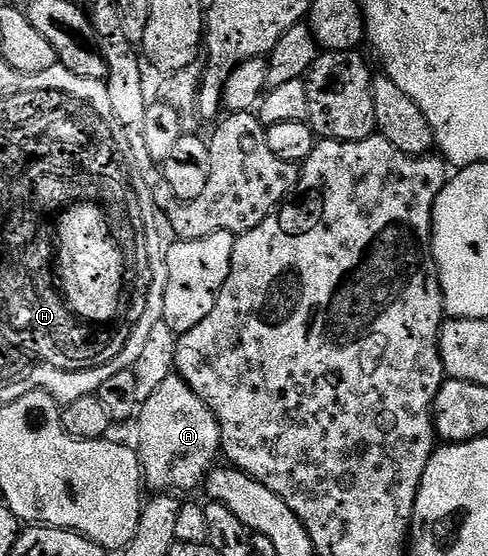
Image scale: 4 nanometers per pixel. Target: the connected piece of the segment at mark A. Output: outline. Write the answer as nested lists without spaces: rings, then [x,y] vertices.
[[[169,375],[146,401],[139,404],[136,424],[135,451],[141,463],[141,475],[144,483],[154,488],[154,493],[182,494],[181,492],[189,492],[192,488],[200,489],[204,485],[205,477],[214,467],[213,459],[221,452],[221,431],[209,407],[181,381],[180,376]]]

